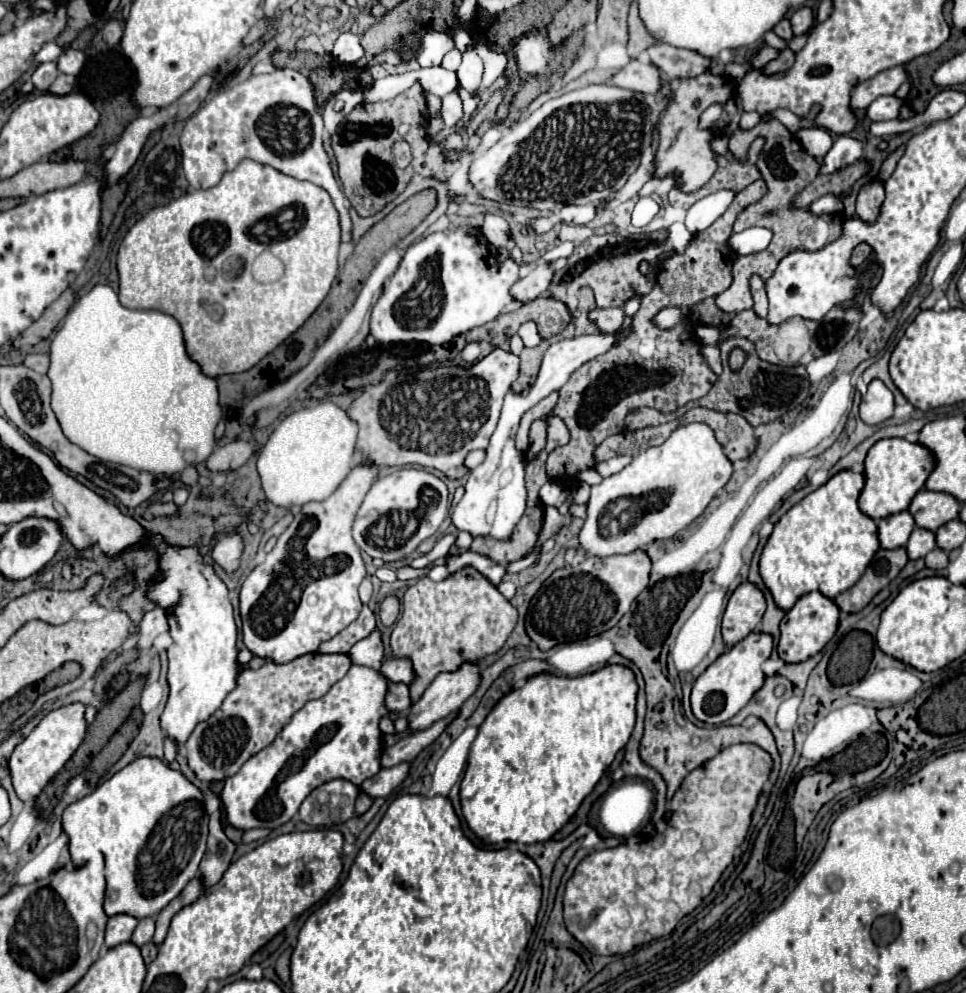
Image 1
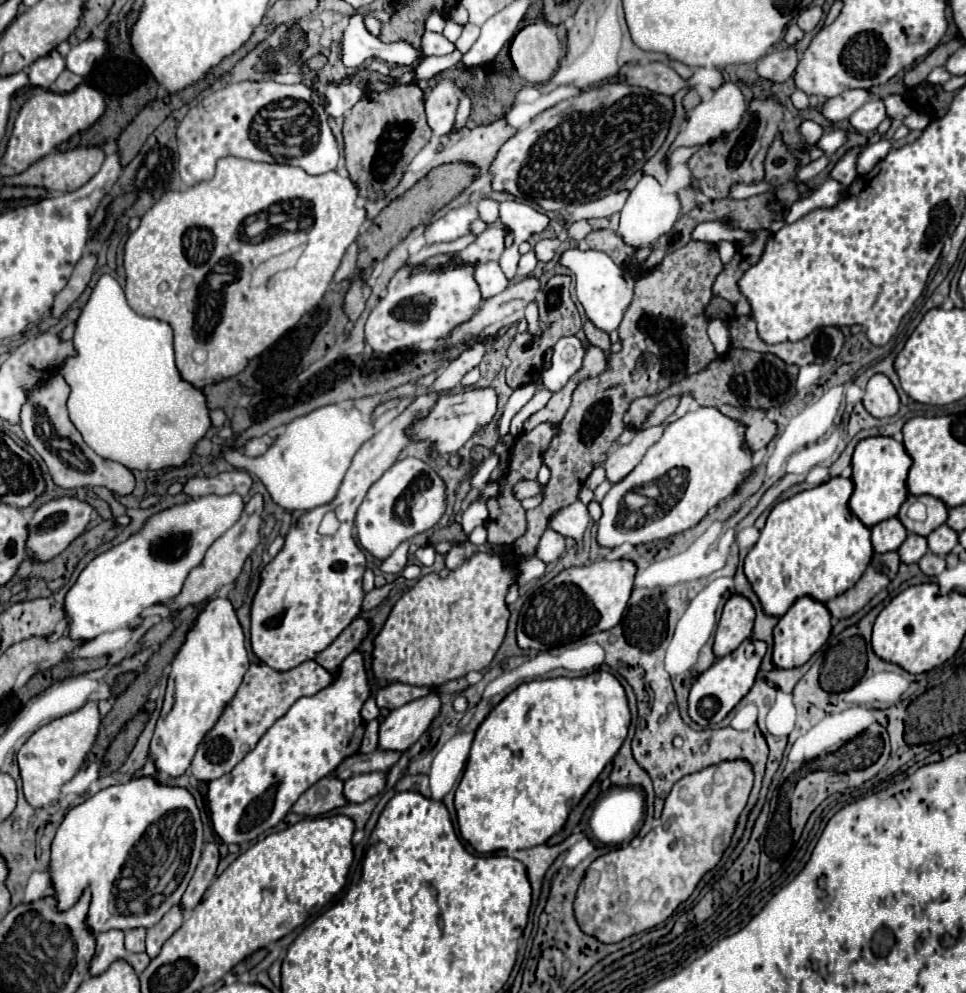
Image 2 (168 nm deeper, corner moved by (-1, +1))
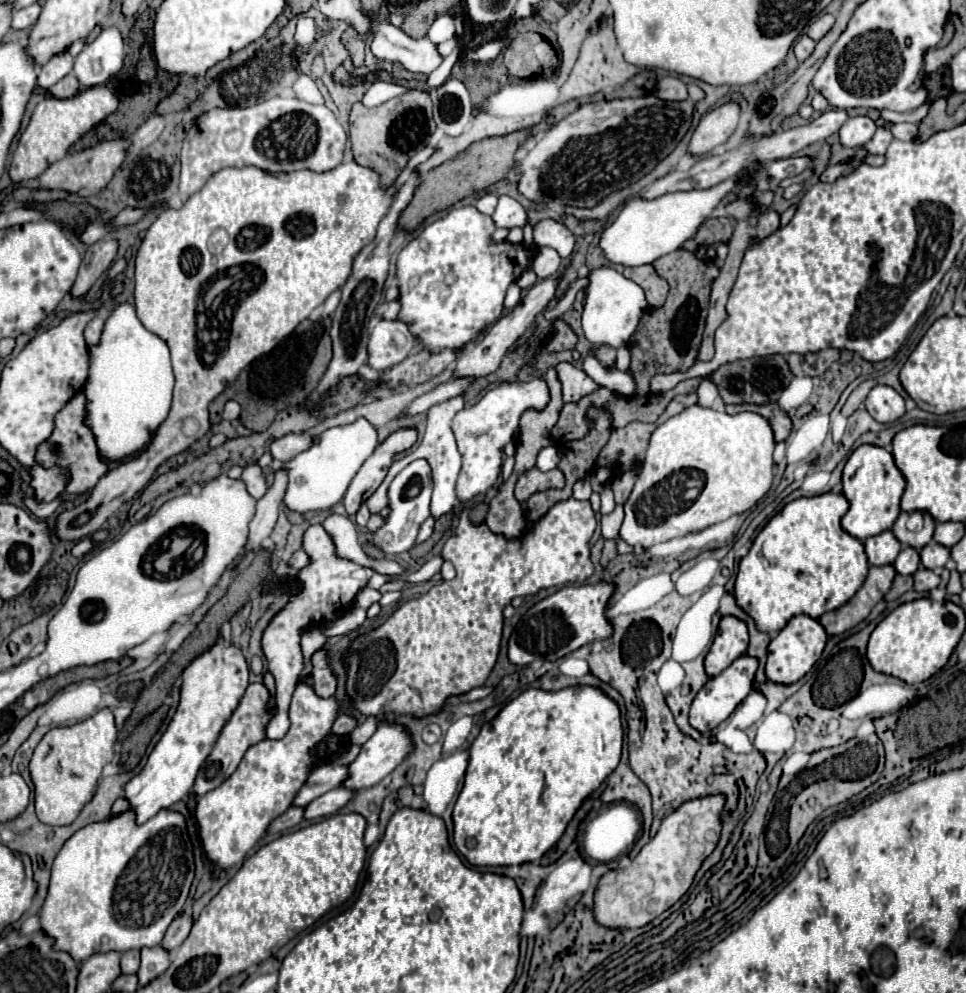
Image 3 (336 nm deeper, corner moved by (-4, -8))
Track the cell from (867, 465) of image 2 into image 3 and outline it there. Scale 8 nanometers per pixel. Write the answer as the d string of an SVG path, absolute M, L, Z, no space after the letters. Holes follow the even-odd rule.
M860 445L848 457L842 471L842 495L850 503L850 509L842 517L842 529L858 541L866 541L872 535L888 531L900 515L900 497L904 493L904 487L906 481L894 465L890 451L876 445Z

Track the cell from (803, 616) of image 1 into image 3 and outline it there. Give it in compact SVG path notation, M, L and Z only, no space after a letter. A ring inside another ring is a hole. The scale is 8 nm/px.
M796 615L792 617L786 627L778 633L778 637L774 637L768 645L768 661L766 661L766 677L774 683L782 683L782 685L790 685L796 683L798 679L802 679L812 665L818 661L822 649L826 645L826 631L822 629L822 625L816 619L810 619L806 615Z

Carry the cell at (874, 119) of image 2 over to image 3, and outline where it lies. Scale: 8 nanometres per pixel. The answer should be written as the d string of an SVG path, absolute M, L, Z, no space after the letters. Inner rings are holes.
M852 117L840 127L838 135L844 147L856 149L856 147L862 147L866 141L870 141L874 131L876 131L876 125L870 117Z

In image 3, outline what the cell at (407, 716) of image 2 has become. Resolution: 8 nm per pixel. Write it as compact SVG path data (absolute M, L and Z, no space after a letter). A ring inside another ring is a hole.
M380 725L374 731L374 735L360 747L358 757L348 765L348 775L340 787L352 789L352 791L374 787L376 783L380 783L388 773L392 773L402 763L406 753L410 753L410 749L412 749L410 737L406 737L406 731L400 725Z

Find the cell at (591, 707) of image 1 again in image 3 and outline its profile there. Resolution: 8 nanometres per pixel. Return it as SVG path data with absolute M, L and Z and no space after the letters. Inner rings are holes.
M568 687L568 689L560 689L560 691L526 689L514 701L510 701L490 723L482 725L480 735L474 739L474 743L470 747L470 761L468 761L468 769L466 769L466 777L464 777L464 787L462 787L462 791L460 791L458 799L456 799L454 813L452 813L456 849L464 855L464 859L470 865L476 865L476 867L522 865L522 863L538 861L548 849L552 849L558 843L558 839L562 837L568 821L574 817L574 813L578 811L582 801L592 791L596 791L602 785L602 781L616 769L616 765L620 761L620 753L622 753L622 739L624 739L624 733L622 733L620 709L600 689L596 689L596 687ZM468 839L474 839L474 847L468 847Z

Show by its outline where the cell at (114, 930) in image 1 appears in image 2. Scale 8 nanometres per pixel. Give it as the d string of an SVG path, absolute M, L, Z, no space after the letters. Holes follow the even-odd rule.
M107 930L107 932L97 934L97 952L91 962L93 976L105 972L111 962L115 962L119 958L127 958L127 950L125 950L123 940L125 940L123 930Z

